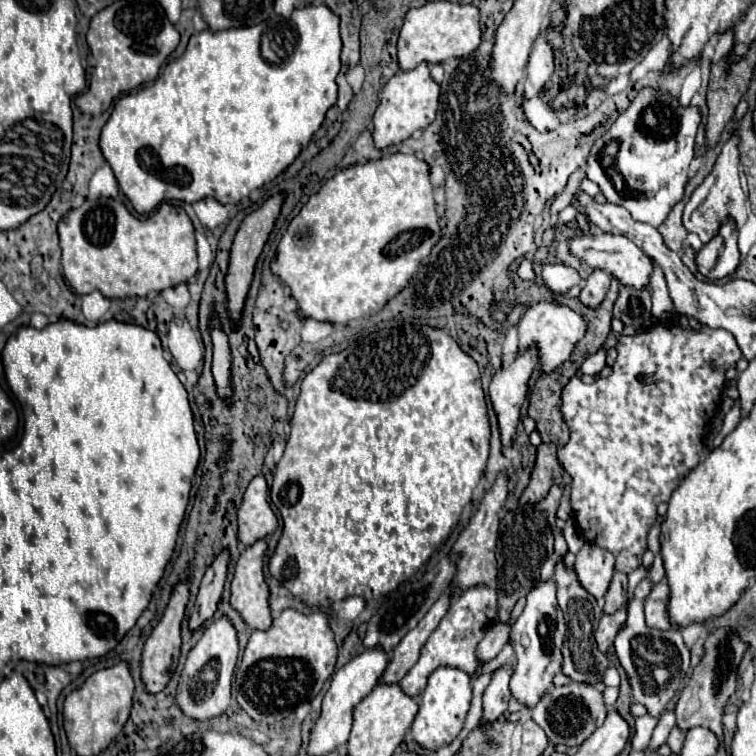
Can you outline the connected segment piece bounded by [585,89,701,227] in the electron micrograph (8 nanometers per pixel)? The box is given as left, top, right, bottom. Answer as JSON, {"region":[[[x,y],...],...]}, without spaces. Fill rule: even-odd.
{"region":[[[643,89],[629,109],[619,115],[619,119],[611,125],[611,129],[595,141],[595,145],[589,151],[589,157],[585,161],[585,173],[587,179],[597,183],[601,193],[609,203],[625,207],[635,221],[649,223],[653,227],[659,227],[665,217],[669,215],[671,207],[683,197],[685,185],[687,185],[687,169],[693,159],[693,145],[695,145],[695,133],[697,125],[701,121],[699,109],[695,111],[695,127],[693,127],[693,111],[689,107],[681,107],[677,99],[673,97],[657,97],[655,91],[649,95],[649,89]],[[659,101],[663,107],[671,109],[671,113],[677,117],[677,121],[663,121],[653,115],[653,103]],[[609,141],[619,143],[619,151],[615,157],[615,169],[607,169],[603,165],[603,147]]]}

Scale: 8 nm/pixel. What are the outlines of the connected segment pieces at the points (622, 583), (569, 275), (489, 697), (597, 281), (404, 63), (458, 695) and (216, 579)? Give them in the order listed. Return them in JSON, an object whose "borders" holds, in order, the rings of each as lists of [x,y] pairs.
{"borders":[[[[615,571],[613,581],[609,585],[609,591],[605,595],[605,607],[603,613],[615,613],[619,607],[623,607],[623,603],[627,601],[627,575]]],[[[563,263],[541,265],[541,279],[551,291],[559,291],[559,293],[565,293],[573,285],[581,283],[581,275],[573,267],[567,267]]],[[[499,667],[493,673],[493,679],[483,693],[483,723],[493,723],[507,711],[511,697],[509,679],[511,673],[507,671],[507,667]]],[[[595,269],[595,271],[589,275],[589,279],[587,279],[587,285],[585,285],[585,289],[581,291],[579,301],[581,301],[583,305],[587,305],[587,307],[593,307],[593,309],[599,307],[599,305],[603,303],[605,295],[607,295],[607,291],[609,291],[609,281],[611,281],[611,277],[609,277],[605,271]]],[[[451,1],[425,3],[423,7],[409,9],[405,15],[405,23],[401,27],[397,45],[399,67],[403,71],[409,71],[419,63],[441,63],[449,57],[465,57],[477,49],[479,41],[481,41],[481,29],[479,29],[477,7]]],[[[439,667],[429,675],[427,687],[421,693],[419,711],[411,725],[413,741],[429,751],[437,751],[449,745],[465,725],[465,717],[471,705],[471,675],[455,667]]],[[[223,551],[207,569],[199,587],[195,611],[189,617],[189,631],[197,631],[205,621],[209,621],[215,615],[219,597],[223,593],[223,583],[227,577],[227,563],[229,563],[229,553]]]]}

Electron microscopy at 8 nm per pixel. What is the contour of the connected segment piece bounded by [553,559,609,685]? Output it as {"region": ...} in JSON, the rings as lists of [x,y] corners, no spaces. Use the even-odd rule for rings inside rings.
{"region":[[[563,559],[557,561],[553,579],[557,583],[559,607],[565,615],[567,625],[569,625],[569,635],[565,639],[565,645],[563,645],[563,673],[569,675],[573,681],[599,685],[599,681],[603,677],[603,671],[609,667],[609,659],[607,659],[607,655],[597,651],[595,641],[593,641],[593,621],[595,621],[593,607],[595,607],[595,599],[581,587],[581,583],[577,581],[577,573],[573,569],[565,567]]]}

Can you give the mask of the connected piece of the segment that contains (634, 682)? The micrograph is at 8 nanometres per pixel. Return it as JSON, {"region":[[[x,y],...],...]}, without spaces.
{"region":[[[643,579],[639,581],[633,601],[629,603],[629,615],[625,627],[619,631],[615,639],[615,651],[619,657],[621,667],[625,669],[629,683],[631,683],[631,695],[637,703],[647,707],[647,713],[653,717],[659,717],[661,711],[667,707],[667,703],[675,697],[677,689],[681,687],[681,681],[689,669],[689,649],[685,647],[681,639],[679,629],[671,631],[657,631],[649,629],[643,615],[643,601],[651,591],[651,581]]]}

